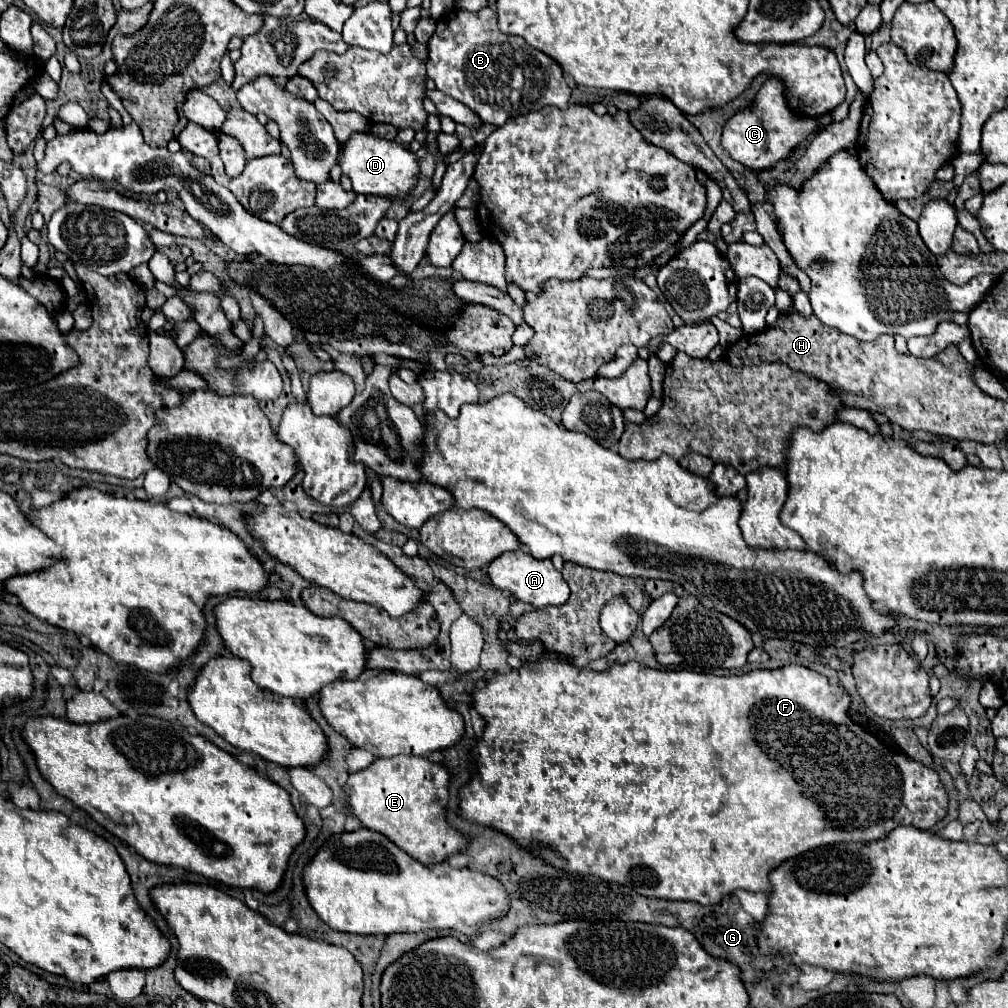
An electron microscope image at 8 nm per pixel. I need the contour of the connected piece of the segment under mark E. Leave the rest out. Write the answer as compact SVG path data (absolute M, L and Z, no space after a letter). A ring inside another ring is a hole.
M420 756L376 758L368 768L348 776L344 784L344 792L348 796L350 814L358 818L364 828L390 838L390 842L398 844L400 850L406 850L406 854L410 854L416 862L434 864L434 862L442 862L448 854L460 852L466 846L466 838L458 830L450 828L450 824L444 818L444 808L448 800L448 778L450 772L442 764L432 764Z

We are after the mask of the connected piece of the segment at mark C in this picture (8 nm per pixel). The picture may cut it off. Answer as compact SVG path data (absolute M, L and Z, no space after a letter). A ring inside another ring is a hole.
M768 76L756 98L748 108L738 110L722 126L722 146L724 150L746 168L768 168L778 160L784 160L796 144L800 144L814 128L816 120L804 120L790 112L786 104L785 88L778 76Z

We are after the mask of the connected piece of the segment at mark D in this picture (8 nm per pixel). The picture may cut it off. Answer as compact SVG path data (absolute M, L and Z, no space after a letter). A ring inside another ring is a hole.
M368 132L352 134L340 148L338 156L342 174L352 180L352 188L356 194L374 194L374 196L390 196L404 198L410 192L418 178L418 160L404 146L378 138Z

